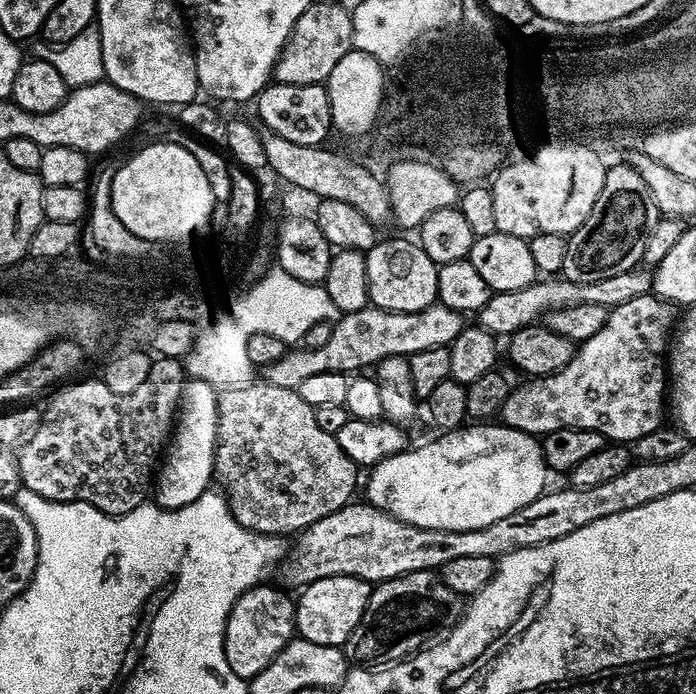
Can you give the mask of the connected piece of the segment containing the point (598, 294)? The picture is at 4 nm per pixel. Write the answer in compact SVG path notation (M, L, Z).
M640 271L614 274L614 278L606 278L593 284L575 284L573 280L567 278L540 278L522 290L495 293L488 299L486 306L480 308L479 327L491 332L497 338L507 338L512 333L520 332L537 323L545 314L579 308L581 304L600 304L609 310L617 308L622 302L630 302L630 298L647 296L652 292L653 277Z

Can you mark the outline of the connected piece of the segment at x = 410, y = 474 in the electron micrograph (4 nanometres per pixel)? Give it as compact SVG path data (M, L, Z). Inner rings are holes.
M476 422L454 432L444 432L437 440L421 448L412 446L394 454L378 462L367 476L367 503L419 528L462 532L482 530L490 526L490 522L498 522L498 518L506 518L506 514L514 514L522 510L522 506L530 506L530 502L544 495L544 483L550 477L550 469L544 463L544 449L537 437L508 428L502 422Z

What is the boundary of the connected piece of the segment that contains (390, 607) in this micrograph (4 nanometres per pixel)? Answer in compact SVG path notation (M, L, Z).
M435 571L381 580L373 587L366 610L350 634L346 655L356 666L391 666L443 642L460 625L465 611L465 597L450 590Z

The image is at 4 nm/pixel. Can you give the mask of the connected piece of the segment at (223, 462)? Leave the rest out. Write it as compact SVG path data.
M259 383L225 387L219 393L214 472L224 483L228 506L243 528L263 536L288 538L348 505L355 497L358 466L346 458L346 450L338 446L335 435L318 426L316 409L300 397L297 389Z

